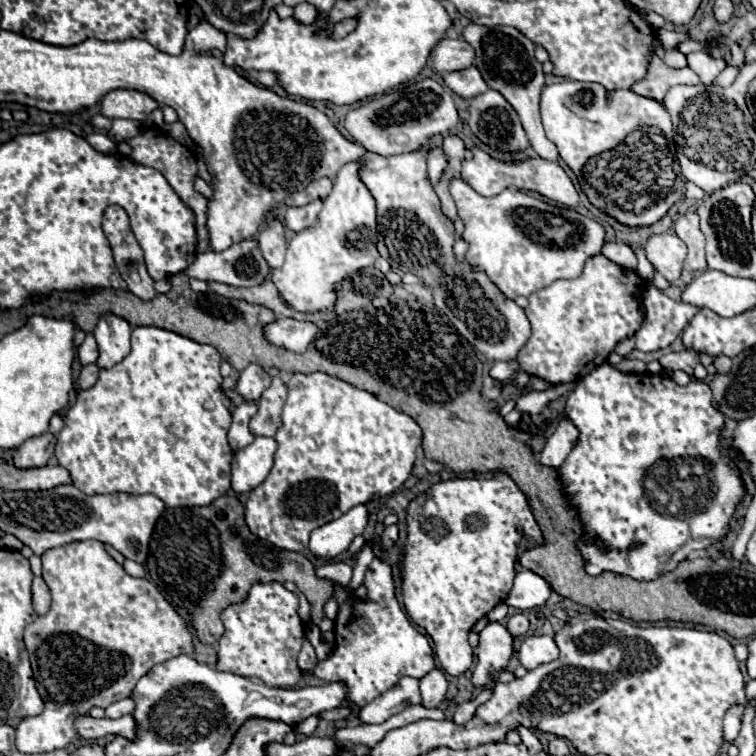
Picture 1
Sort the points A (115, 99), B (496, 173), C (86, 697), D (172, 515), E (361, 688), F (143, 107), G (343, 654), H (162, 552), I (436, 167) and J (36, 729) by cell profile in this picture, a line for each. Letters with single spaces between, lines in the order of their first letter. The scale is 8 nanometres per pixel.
A F
B
C J
D H
E G
I

